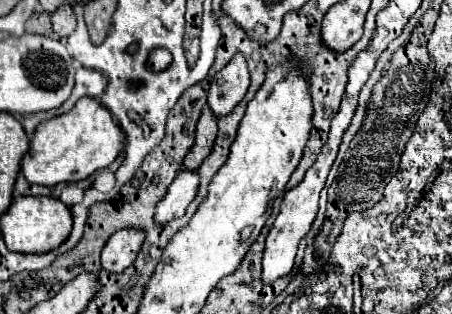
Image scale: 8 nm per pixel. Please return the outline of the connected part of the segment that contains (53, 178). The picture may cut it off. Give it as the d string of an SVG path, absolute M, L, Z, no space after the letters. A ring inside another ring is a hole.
M82 97L76 105L58 117L42 121L30 141L30 149L22 157L22 173L36 185L76 183L90 177L94 171L108 167L122 149L124 133L114 123L110 111L96 99Z

